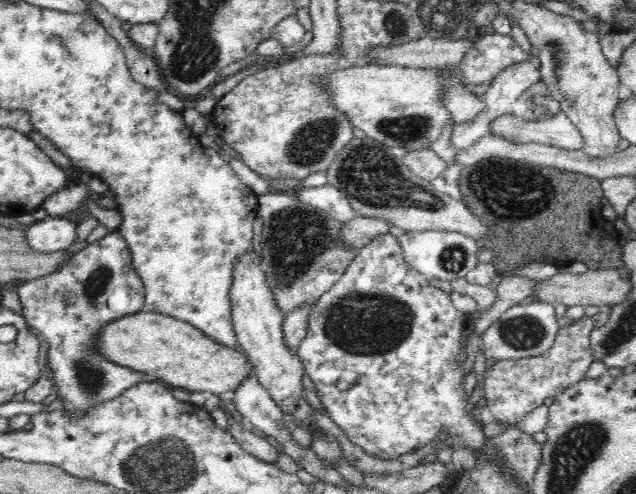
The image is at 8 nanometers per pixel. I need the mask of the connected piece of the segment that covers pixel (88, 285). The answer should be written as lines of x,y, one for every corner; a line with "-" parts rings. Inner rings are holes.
117,228
98,242
87,245
63,270
48,277
25,282
17,290
18,300
22,302
22,317
28,328
40,342
48,342
48,368
52,372
56,398
62,402
61,410
71,420
86,418
86,414
90,414
96,406
103,406
146,382
146,374
116,363
100,351
100,338
104,328
146,310
145,285
134,269
132,256
127,240

